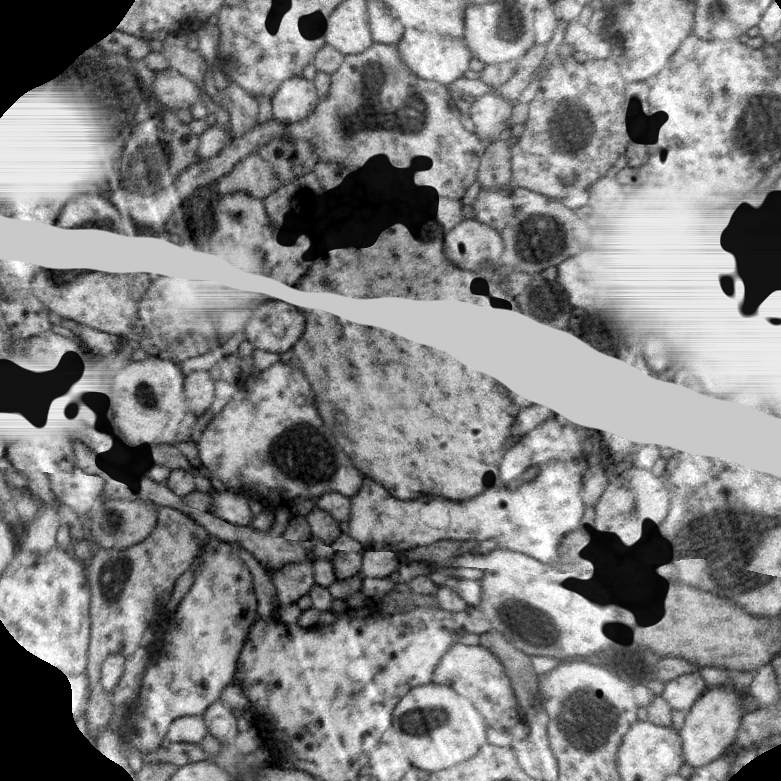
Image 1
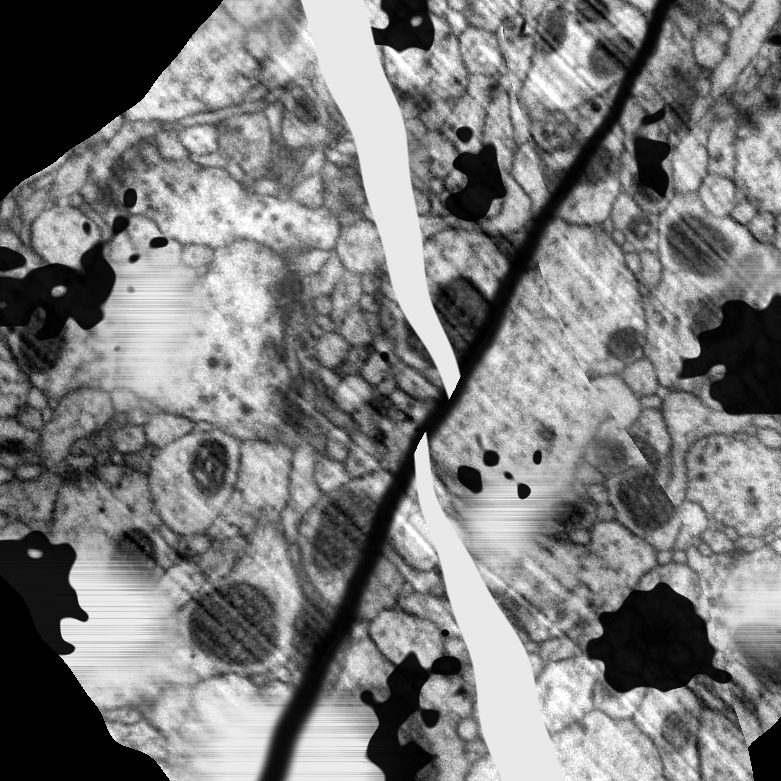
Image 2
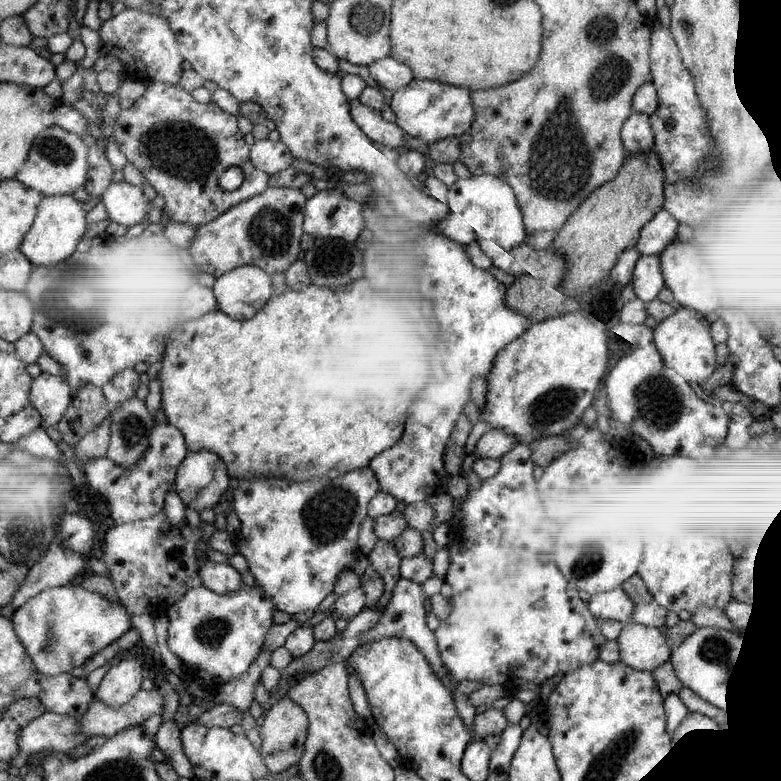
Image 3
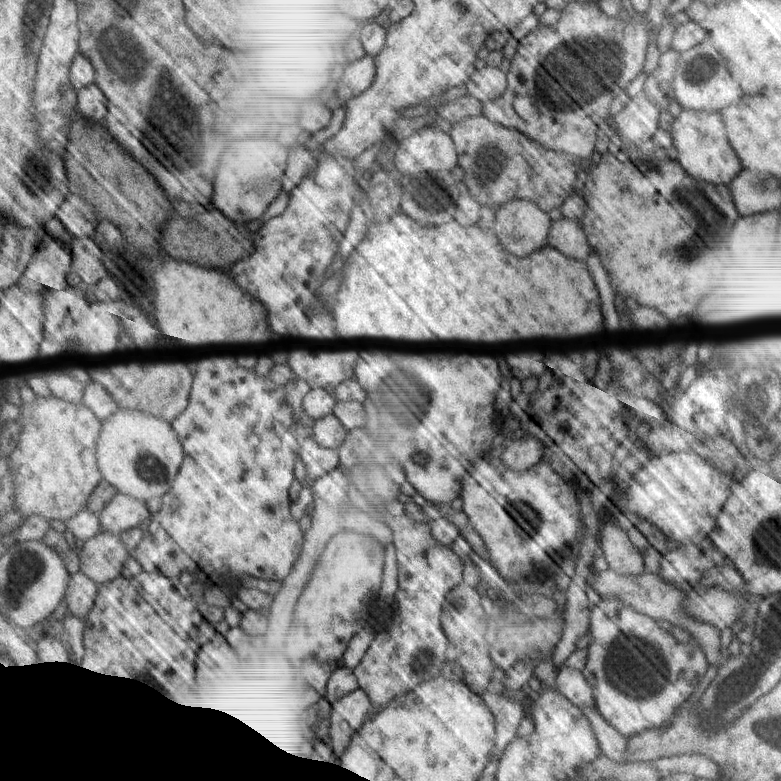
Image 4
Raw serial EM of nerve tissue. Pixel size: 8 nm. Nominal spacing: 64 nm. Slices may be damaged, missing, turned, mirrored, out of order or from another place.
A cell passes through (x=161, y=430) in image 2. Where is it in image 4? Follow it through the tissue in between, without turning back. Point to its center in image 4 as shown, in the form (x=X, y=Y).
(x=121, y=513)

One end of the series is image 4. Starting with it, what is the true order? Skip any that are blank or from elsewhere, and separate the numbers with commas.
4, 3, 1, 2

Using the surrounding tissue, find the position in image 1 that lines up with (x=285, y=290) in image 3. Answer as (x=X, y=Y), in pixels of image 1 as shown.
(x=494, y=277)

